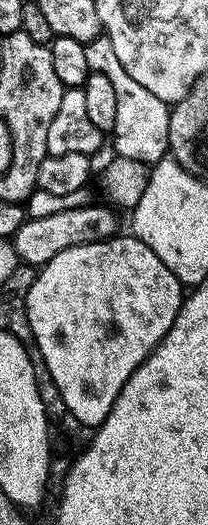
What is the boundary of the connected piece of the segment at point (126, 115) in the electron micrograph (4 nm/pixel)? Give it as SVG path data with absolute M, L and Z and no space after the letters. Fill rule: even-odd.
M106 36L94 38L86 43L85 56L89 60L89 68L101 72L113 84L117 92L117 124L110 135L109 142L115 145L114 153L131 160L154 164L168 157L167 136L169 134L169 116L171 106L163 102L149 88L141 88L129 72L117 60L117 52L113 52L113 44ZM112 137L112 138L111 138Z

